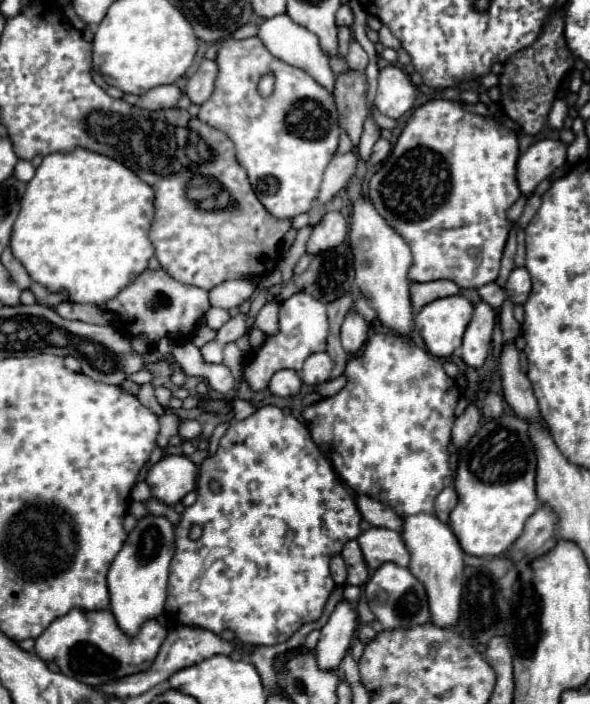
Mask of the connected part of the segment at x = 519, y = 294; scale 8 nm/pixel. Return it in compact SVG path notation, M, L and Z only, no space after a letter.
M514 268L508 282L506 282L506 296L510 298L512 304L524 304L528 294L532 290L532 282L530 282L530 274L526 268Z

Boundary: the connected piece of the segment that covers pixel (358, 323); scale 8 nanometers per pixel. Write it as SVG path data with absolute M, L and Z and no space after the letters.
M348 312L342 324L342 346L346 354L358 354L368 340L368 322L354 312Z

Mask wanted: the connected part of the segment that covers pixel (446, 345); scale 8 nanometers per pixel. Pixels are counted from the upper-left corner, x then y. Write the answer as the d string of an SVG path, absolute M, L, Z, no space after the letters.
M448 296L426 304L414 318L428 352L448 358L460 344L464 330L472 318L474 306L464 296Z

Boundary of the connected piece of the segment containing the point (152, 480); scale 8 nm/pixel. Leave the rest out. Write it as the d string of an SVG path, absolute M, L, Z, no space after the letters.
M164 456L156 466L150 468L146 482L164 504L178 504L188 492L196 490L198 468L186 456Z

